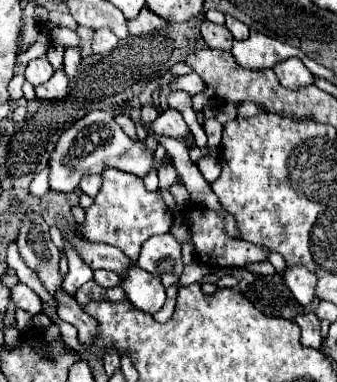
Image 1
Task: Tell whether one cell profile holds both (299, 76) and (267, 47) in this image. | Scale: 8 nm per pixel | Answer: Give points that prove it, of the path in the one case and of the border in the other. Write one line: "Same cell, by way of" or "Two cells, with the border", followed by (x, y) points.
Two cells, with the border (273, 69), (274, 66), (276, 66), (276, 64), (279, 64), (284, 60), (288, 60), (288, 58), (300, 57), (304, 60)

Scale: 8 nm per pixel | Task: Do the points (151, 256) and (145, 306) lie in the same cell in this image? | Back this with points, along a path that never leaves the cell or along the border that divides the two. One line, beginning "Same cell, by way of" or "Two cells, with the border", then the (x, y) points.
Two cells, with the border (137, 263), (141, 269), (160, 278), (162, 284), (167, 287)

